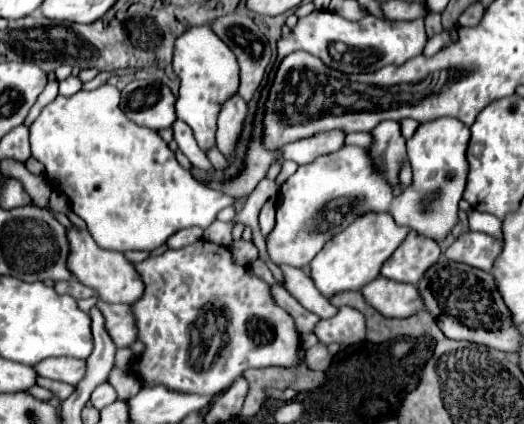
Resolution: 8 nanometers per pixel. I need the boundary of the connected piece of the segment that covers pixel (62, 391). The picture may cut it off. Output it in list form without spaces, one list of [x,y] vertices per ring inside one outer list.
[[[36,378],[36,384],[42,386],[42,388],[48,388],[58,400],[68,398],[68,396],[72,394],[72,390],[74,390],[74,386],[70,386],[70,384],[64,384],[64,382],[52,382],[52,380],[48,380],[48,378]]]

